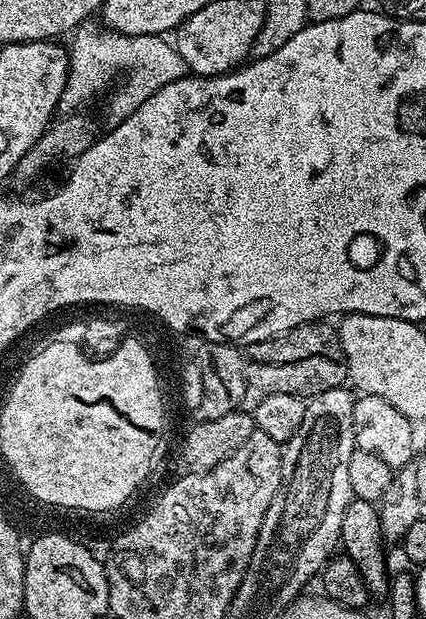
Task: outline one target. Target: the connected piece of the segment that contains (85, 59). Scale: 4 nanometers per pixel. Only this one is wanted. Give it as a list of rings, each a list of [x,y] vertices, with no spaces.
[[[80,25],[74,31],[75,39],[69,45],[67,86],[63,89],[62,101],[68,102],[71,108],[83,108],[94,94],[101,93],[118,74],[123,74],[123,83],[116,88],[115,95],[107,106],[112,119],[122,120],[137,108],[141,108],[141,104],[145,104],[145,100],[149,100],[153,92],[165,88],[165,84],[173,84],[173,80],[188,73],[185,60],[181,60],[174,45],[166,37],[157,34],[129,36],[91,25]]]

